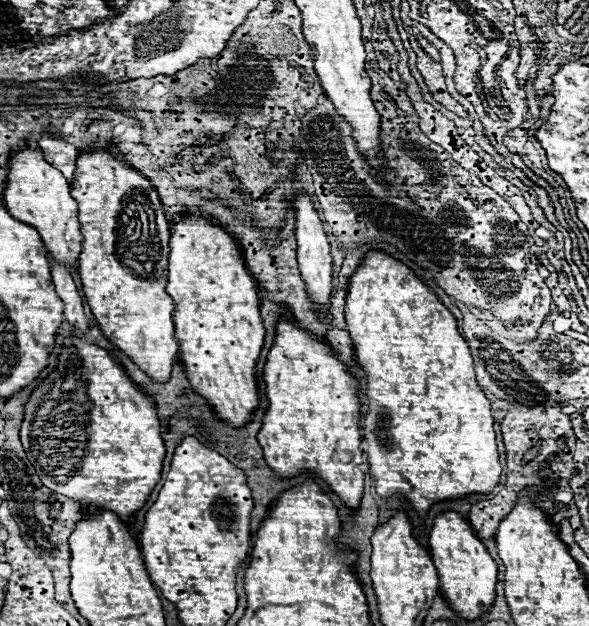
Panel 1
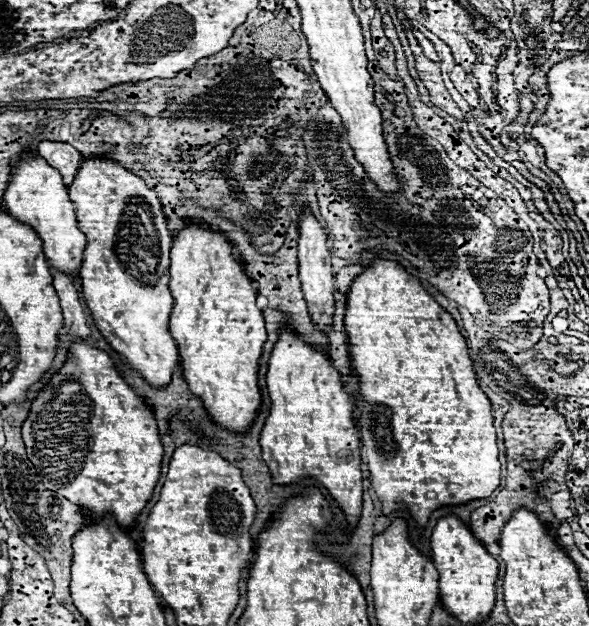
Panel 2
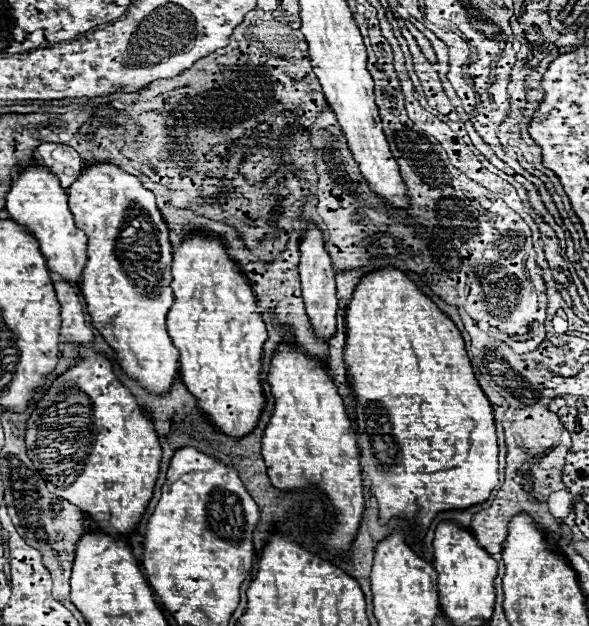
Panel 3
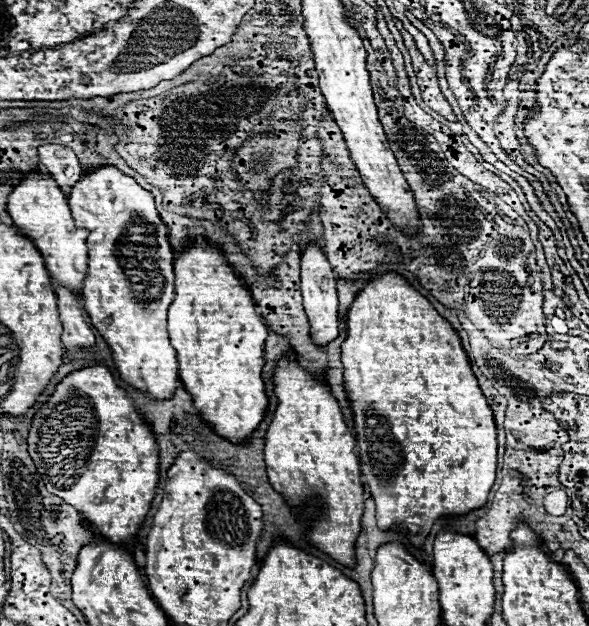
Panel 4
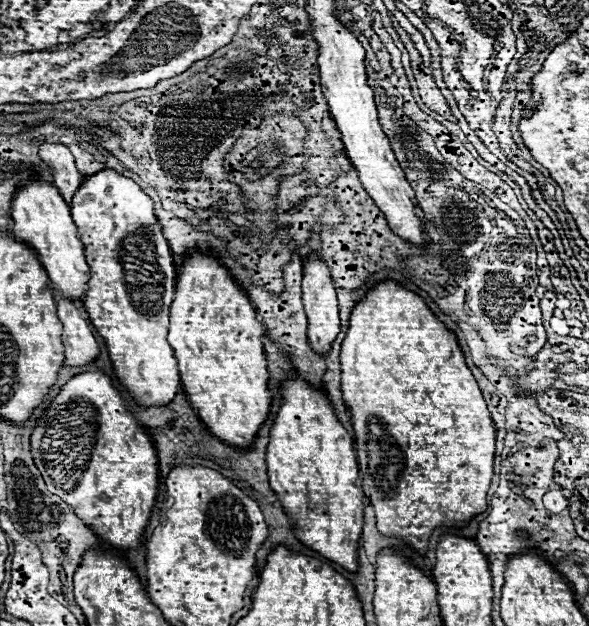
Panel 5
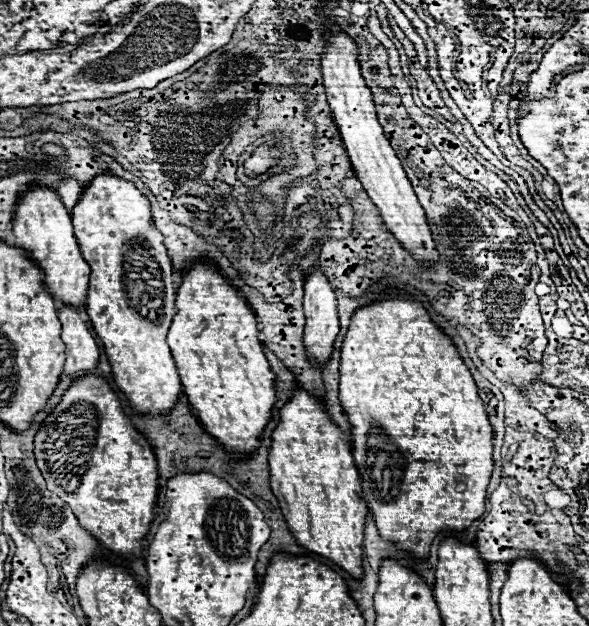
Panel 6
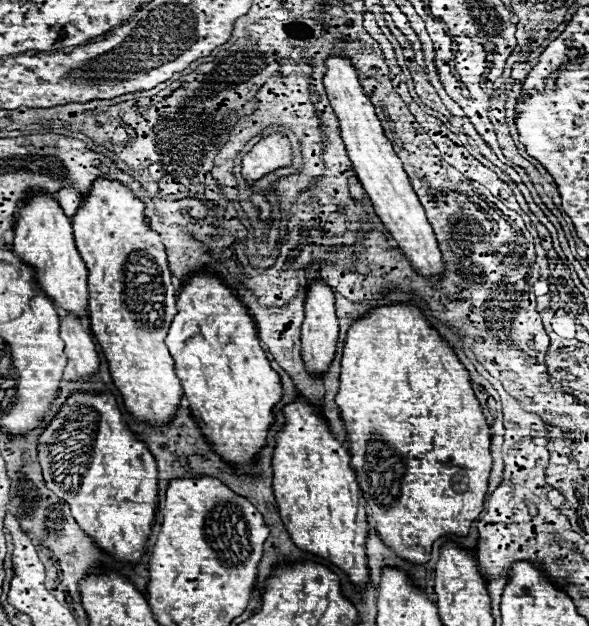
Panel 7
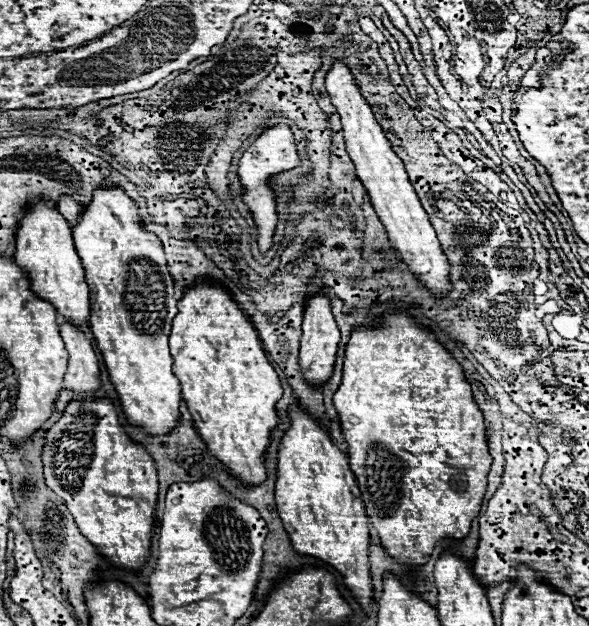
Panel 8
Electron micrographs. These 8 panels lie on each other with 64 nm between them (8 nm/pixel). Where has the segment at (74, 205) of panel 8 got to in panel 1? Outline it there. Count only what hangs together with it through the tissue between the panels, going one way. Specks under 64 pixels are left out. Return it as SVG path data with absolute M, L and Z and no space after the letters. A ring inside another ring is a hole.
M48 130L42 132L42 138L38 140L38 146L46 154L46 160L54 168L58 168L68 180L72 180L74 168L76 168L78 150L70 142L66 142L62 136L54 136Z

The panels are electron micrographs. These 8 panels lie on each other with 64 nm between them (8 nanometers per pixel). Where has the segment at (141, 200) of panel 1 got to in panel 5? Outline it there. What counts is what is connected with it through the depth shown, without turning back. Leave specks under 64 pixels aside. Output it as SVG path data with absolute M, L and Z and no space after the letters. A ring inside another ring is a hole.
M100 170L80 184L76 194L72 196L70 208L74 224L78 226L80 238L86 246L86 262L90 266L84 308L90 316L90 322L108 346L116 378L136 400L140 400L140 404L168 404L168 400L172 400L172 396L176 396L176 392L180 390L174 350L166 342L176 270L172 278L172 252L166 238L162 236L162 226L154 216L154 202L134 180L118 174L116 170Z

